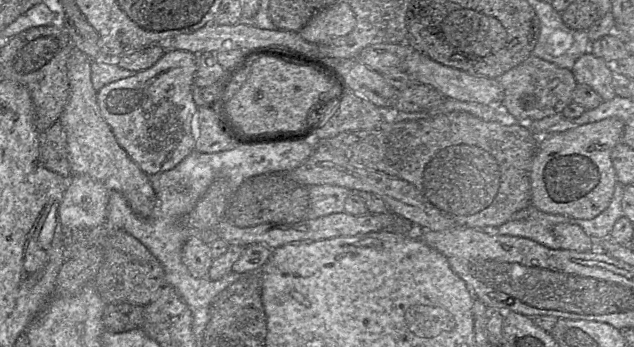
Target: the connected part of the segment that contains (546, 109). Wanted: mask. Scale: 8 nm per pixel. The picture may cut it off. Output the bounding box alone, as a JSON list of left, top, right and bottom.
[495,55,577,123]

